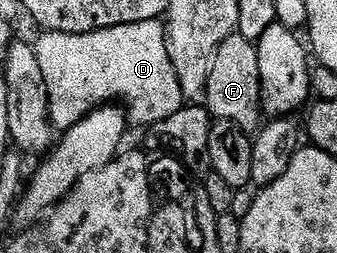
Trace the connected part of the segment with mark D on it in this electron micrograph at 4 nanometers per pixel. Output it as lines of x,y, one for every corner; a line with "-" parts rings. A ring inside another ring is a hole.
159,19
134,22
126,26
110,26
86,34
45,31
40,35
44,36
34,40
34,47
38,66
42,66
42,78
48,95
48,119
52,121
53,129
73,128
91,112
111,105
111,100
121,100
125,104
123,107
129,125
151,126
170,118
179,108
185,107
186,97
178,86
178,76
174,74
174,66
166,50
168,33

